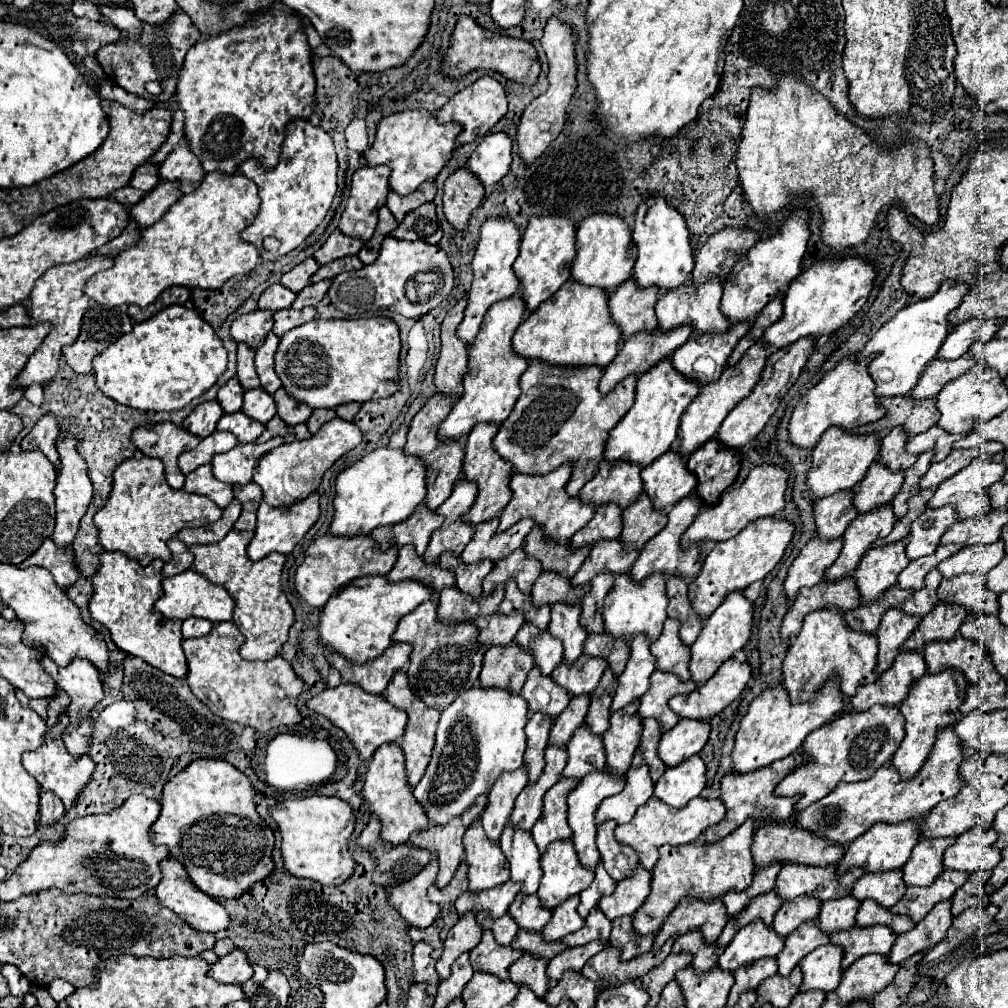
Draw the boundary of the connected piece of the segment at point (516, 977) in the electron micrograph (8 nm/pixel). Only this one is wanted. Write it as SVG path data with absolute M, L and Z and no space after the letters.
M522 956L510 966L508 972L512 982L518 986L528 986L542 1000L548 992L548 982L552 986L552 980L546 976L546 964L542 964L542 960L530 960L530 956Z

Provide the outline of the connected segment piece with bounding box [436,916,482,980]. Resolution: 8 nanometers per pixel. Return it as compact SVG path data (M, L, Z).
M464 916L454 924L454 928L450 928L448 938L444 942L444 956L436 964L438 976L442 980L450 976L450 968L460 954L470 952L480 944L480 936L482 936L482 928L478 928L476 916Z

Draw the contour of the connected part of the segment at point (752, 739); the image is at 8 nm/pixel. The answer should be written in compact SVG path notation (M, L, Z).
M830 680L830 684L826 684L826 688L822 688L822 692L812 702L806 704L790 704L788 692L782 686L766 690L750 704L746 716L740 722L740 730L736 734L736 744L732 752L734 772L738 774L754 772L758 768L770 766L774 760L782 760L794 754L810 732L830 722L832 716L838 714L842 708L844 698L838 692L838 680Z

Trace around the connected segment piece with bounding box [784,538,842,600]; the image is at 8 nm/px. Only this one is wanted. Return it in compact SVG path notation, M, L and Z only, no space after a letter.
M812 538L796 556L792 562L786 582L784 582L784 594L788 600L794 600L800 588L816 586L822 582L824 570L834 564L842 550L842 538L836 542L822 542L818 538Z

